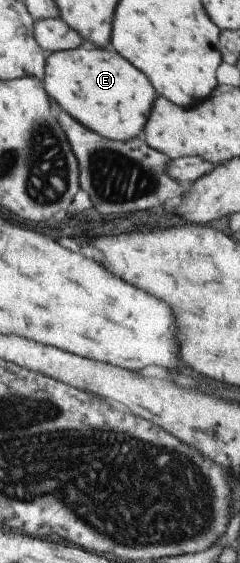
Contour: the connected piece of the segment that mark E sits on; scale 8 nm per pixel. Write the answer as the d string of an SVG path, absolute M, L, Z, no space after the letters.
M75 47L46 54L41 82L48 97L70 117L114 142L125 142L142 134L144 113L150 111L156 97L148 79L108 47Z

